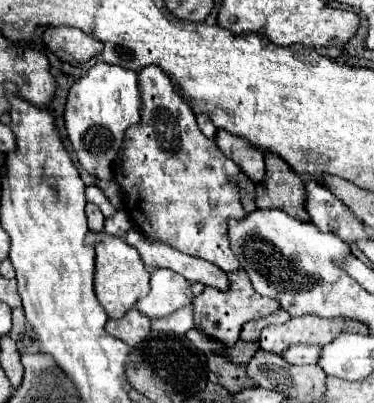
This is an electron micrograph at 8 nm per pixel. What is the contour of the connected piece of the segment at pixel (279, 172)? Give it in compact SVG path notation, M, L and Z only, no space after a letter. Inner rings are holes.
M266 154L264 158L266 158L266 176L264 176L264 182L258 184L258 190L256 190L258 208L278 208L278 210L284 210L292 218L308 222L310 218L306 212L306 202L304 202L306 186L302 182L302 178L298 174L294 174L294 170L280 156Z

